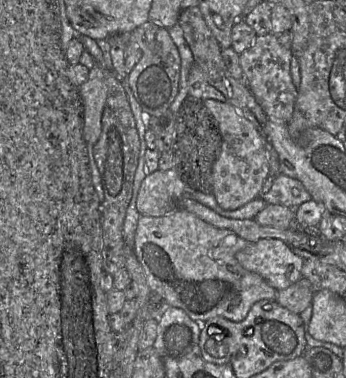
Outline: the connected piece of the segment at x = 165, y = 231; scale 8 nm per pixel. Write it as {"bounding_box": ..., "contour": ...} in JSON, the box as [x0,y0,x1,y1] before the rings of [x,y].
{"bounding_box":[134,208,277,325],"contour":[[[177,208],[161,217],[140,216],[135,232],[134,252],[143,267],[151,292],[161,296],[169,306],[183,310],[200,325],[217,317],[241,322],[256,302],[274,301],[277,294],[277,290],[260,275],[246,270],[238,262],[236,254],[249,243],[232,230],[217,228],[193,213]]]}

